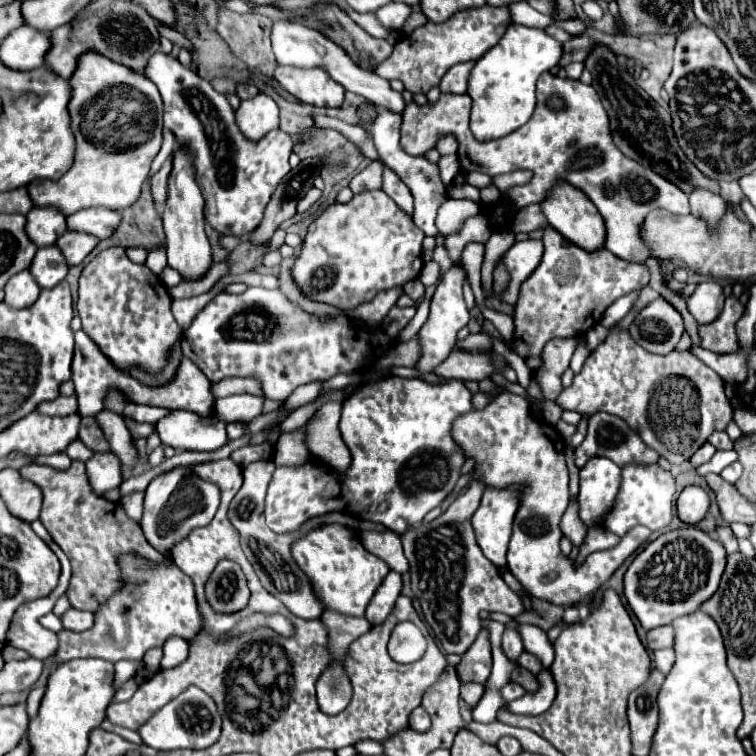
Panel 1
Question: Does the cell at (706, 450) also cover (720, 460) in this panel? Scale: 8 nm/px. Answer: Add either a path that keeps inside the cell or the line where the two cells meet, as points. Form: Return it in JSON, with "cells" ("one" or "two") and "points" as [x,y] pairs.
{"cells":"two","points":[[697,469],[702,464],[709,462],[712,459],[712,456],[714,456],[715,451]]}

